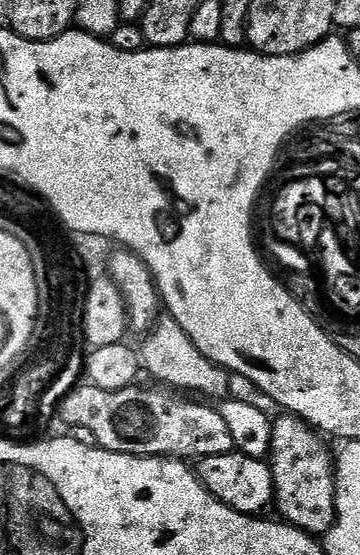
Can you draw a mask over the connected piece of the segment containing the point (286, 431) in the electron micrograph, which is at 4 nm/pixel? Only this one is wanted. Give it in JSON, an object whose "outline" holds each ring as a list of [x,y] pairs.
{"outline":[[[282,414],[279,420],[273,421],[272,438],[270,439],[270,450],[268,463],[270,473],[274,479],[274,504],[283,521],[299,528],[301,532],[308,532],[311,536],[318,538],[329,532],[337,516],[336,502],[334,501],[334,473],[336,471],[336,460],[326,449],[327,441],[315,429],[311,428],[304,420],[298,419],[293,414]]]}

